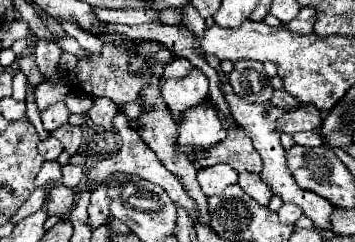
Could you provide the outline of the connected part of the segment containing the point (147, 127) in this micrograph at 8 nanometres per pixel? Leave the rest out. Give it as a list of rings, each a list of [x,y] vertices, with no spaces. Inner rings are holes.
[[[151,79],[149,87],[141,91],[141,99],[139,99],[139,101],[141,101],[143,107],[147,109],[147,111],[139,117],[139,123],[141,123],[139,135],[141,135],[141,139],[143,139],[143,141],[157,153],[159,161],[163,163],[163,167],[165,167],[167,171],[171,171],[171,173],[181,181],[181,185],[185,187],[185,191],[189,193],[189,197],[195,201],[195,207],[197,207],[197,213],[199,213],[199,223],[201,223],[201,225],[211,225],[211,215],[209,215],[209,203],[207,203],[207,197],[199,191],[199,183],[197,183],[197,179],[195,179],[197,167],[195,167],[183,153],[179,153],[179,147],[175,147],[177,123],[175,123],[171,111],[167,109],[165,101],[161,99],[159,79]]]

